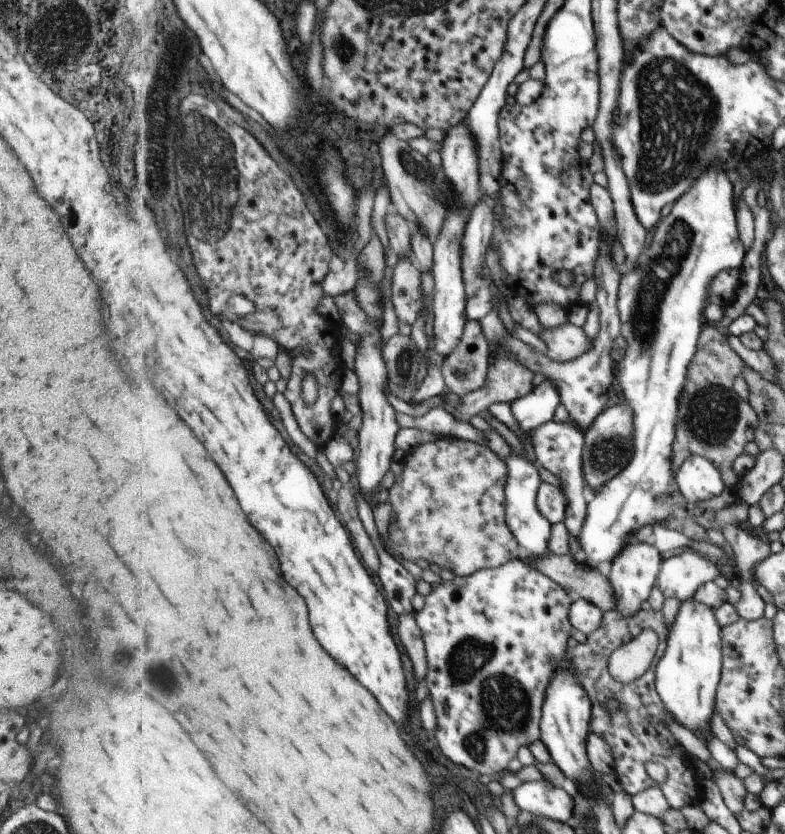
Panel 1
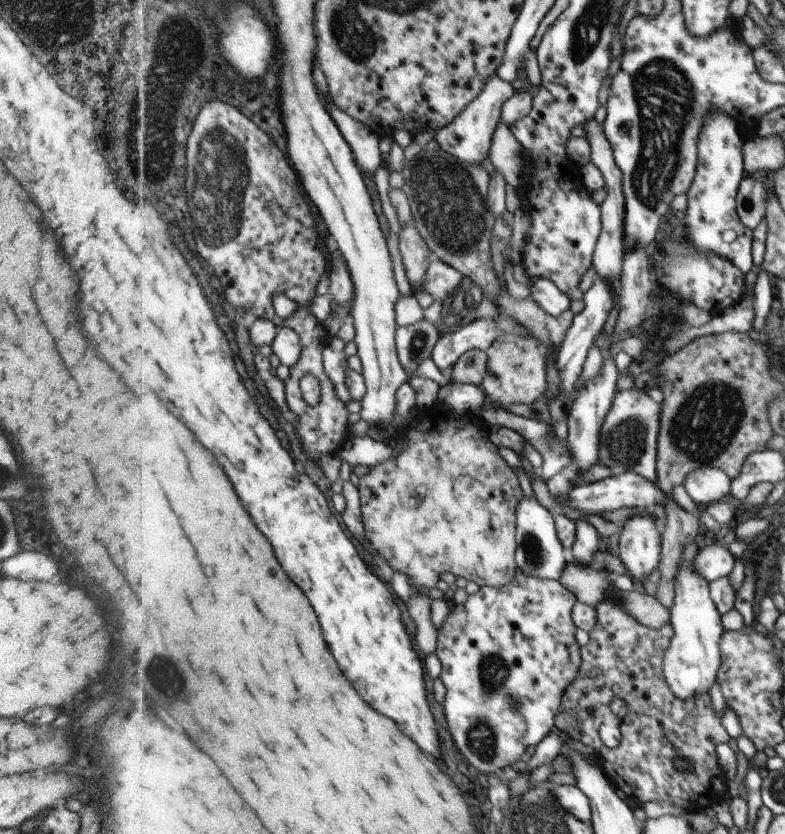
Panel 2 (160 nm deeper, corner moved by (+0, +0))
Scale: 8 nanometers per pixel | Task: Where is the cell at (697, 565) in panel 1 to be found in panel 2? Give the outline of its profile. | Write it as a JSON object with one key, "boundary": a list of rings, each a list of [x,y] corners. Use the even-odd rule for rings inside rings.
{"boundary":[[[721,541],[714,542],[700,551],[696,558],[698,571],[710,582],[723,577],[729,577],[736,565],[736,558],[727,545]]]}

